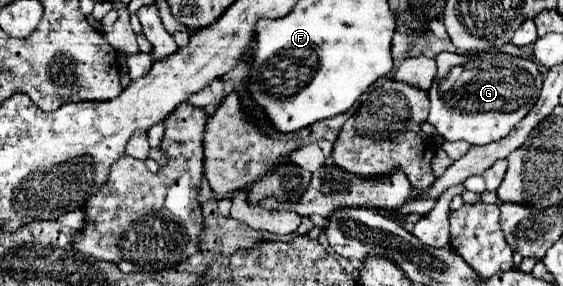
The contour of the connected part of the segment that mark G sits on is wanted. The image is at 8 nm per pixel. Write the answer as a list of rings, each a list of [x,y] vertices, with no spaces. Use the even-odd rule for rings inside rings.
[[[440,52],[436,56],[436,62],[438,62],[436,82],[428,90],[430,98],[428,122],[446,140],[466,140],[470,144],[490,144],[494,140],[500,140],[532,110],[532,104],[536,104],[536,96],[540,96],[542,74],[536,62],[526,58],[500,52],[480,54]],[[454,66],[464,66],[466,72],[462,72],[462,76],[458,76],[448,90],[444,90],[442,82],[448,78]]]

